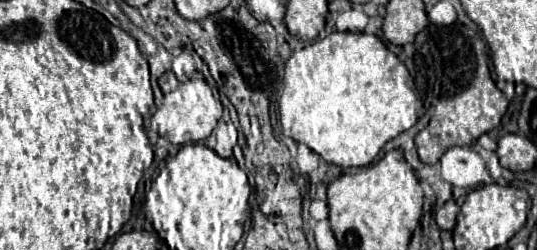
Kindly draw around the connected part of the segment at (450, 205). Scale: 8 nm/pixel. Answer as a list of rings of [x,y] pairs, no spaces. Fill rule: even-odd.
[[[449,199],[441,209],[435,211],[435,221],[439,225],[439,229],[443,231],[451,231],[455,227],[455,219],[457,219],[457,213],[459,213],[459,207],[453,199]]]

